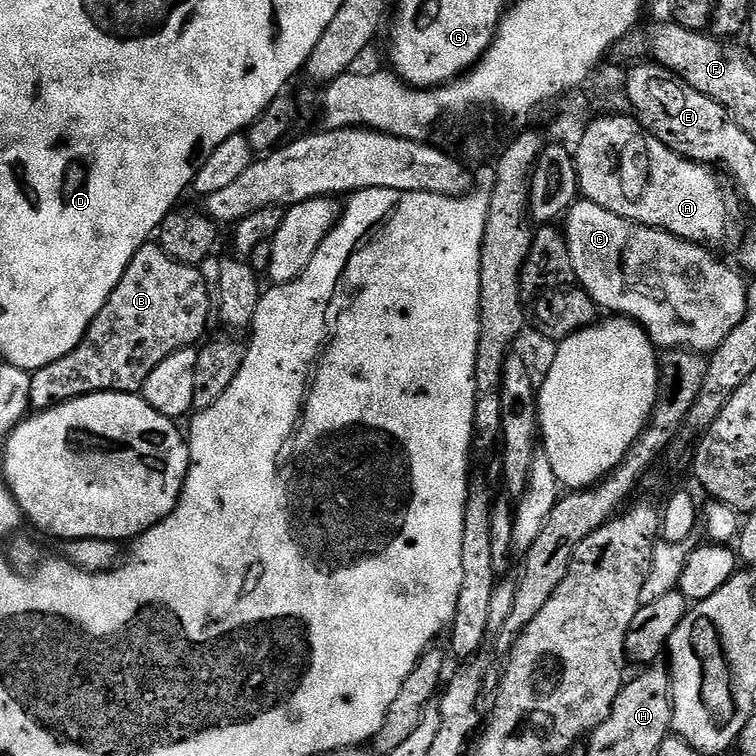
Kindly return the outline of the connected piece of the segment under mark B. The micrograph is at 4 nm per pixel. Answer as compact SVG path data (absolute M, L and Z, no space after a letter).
M149 242L142 245L138 254L134 254L120 284L110 294L106 306L88 328L83 342L70 350L70 354L58 358L58 362L50 362L35 369L32 375L33 386L30 389L31 407L43 410L79 396L112 389L117 392L136 392L143 389L146 378L150 378L150 374L154 374L154 368L160 362L166 362L170 354L180 348L193 347L197 343L195 340L203 341L208 319L214 316L214 292L213 289L212 292L208 289L208 280L200 271L197 265L176 260L159 243Z

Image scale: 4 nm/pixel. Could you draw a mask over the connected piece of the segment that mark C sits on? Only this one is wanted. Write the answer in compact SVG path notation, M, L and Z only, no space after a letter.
M577 199L576 203L567 209L567 212L568 228L566 227L566 235L568 238L568 249L578 261L578 267L574 272L575 279L579 281L587 291L594 294L594 299L601 309L609 308L609 310L612 311L609 313L619 314L621 317L635 320L637 323L643 325L645 331L661 349L693 348L694 351L700 352L696 354L711 354L716 351L718 346L722 346L722 342L726 342L726 338L730 332L742 322L748 310L749 281L744 281L744 279L746 279L745 273L741 271L739 267L733 266L733 268L731 268L726 261L715 260L715 258L704 249L707 247L705 247L703 243L683 240L683 238L675 236L672 232L665 232L663 228L651 228L648 224L637 224L631 220L622 218L618 214L614 214L609 208L603 208L600 204L594 203L593 200Z

